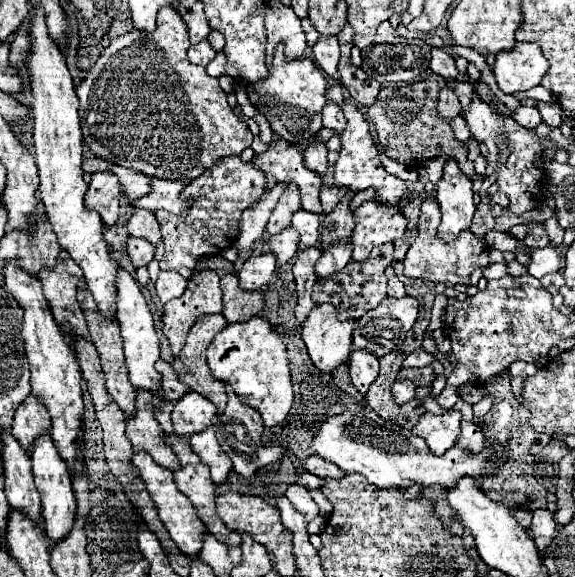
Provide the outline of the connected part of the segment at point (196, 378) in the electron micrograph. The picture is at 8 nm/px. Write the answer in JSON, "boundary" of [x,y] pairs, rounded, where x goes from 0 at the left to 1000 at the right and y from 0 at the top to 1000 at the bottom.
{"boundary":[[[348,546],[348,553],[341,553],[337,567],[330,570],[330,581],[327,581],[327,588],[323,588],[320,605],[317,605],[317,608],[303,619],[303,626],[299,626],[299,636],[303,636],[303,643],[310,646],[310,653],[317,657],[317,664],[323,664],[334,678],[348,681],[351,688],[365,692],[365,695],[379,705],[379,719],[383,719],[383,716],[390,712],[390,705],[393,705],[393,678],[390,678],[390,664],[376,660],[376,657],[369,653],[365,640],[362,640],[362,629],[358,629],[358,601],[365,598],[365,591],[369,591],[393,563],[397,563],[397,560],[393,560],[390,546]]]}

